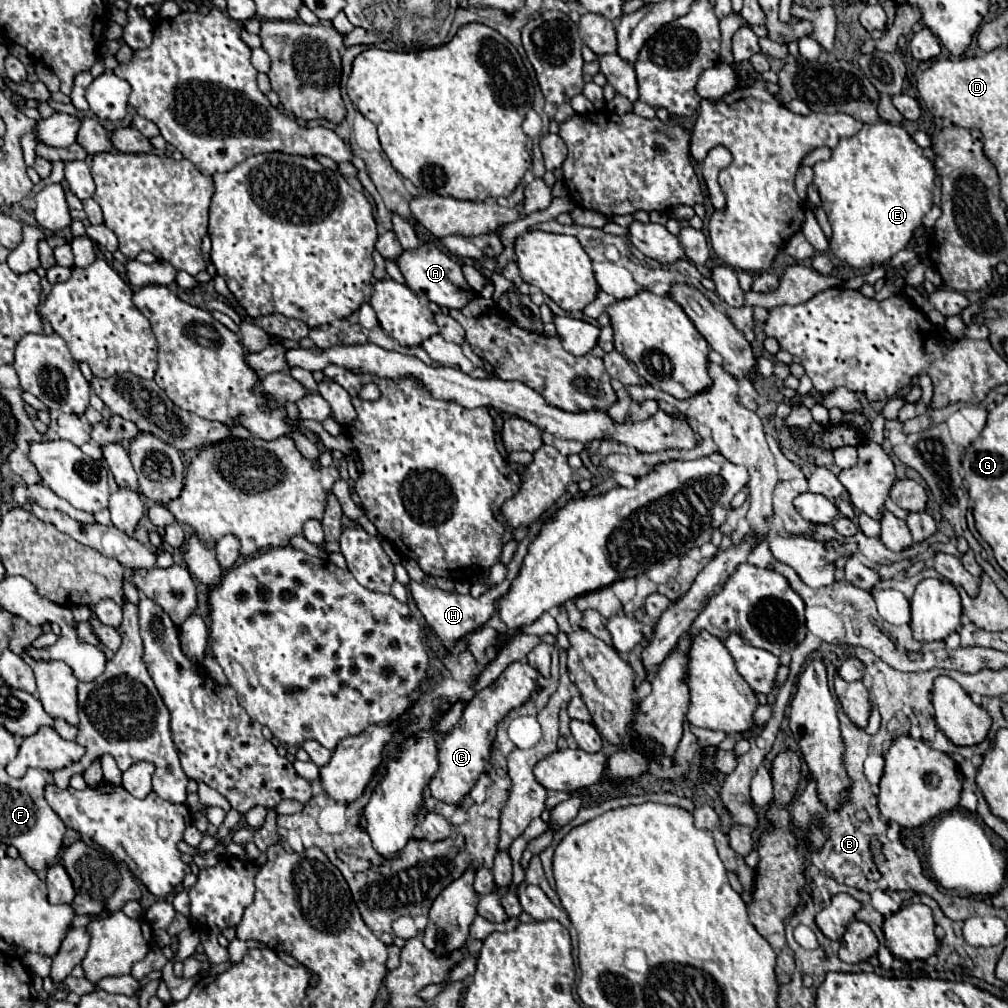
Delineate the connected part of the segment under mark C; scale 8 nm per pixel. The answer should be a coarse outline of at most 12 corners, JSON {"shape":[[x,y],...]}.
{"shape":[[509,665],[439,747],[431,795],[459,805],[487,771],[499,721],[537,689]]}

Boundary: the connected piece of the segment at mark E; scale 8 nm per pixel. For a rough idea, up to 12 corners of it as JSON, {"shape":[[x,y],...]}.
{"shape":[[877,121],[813,165],[831,253],[869,269],[905,249],[935,169]]}

